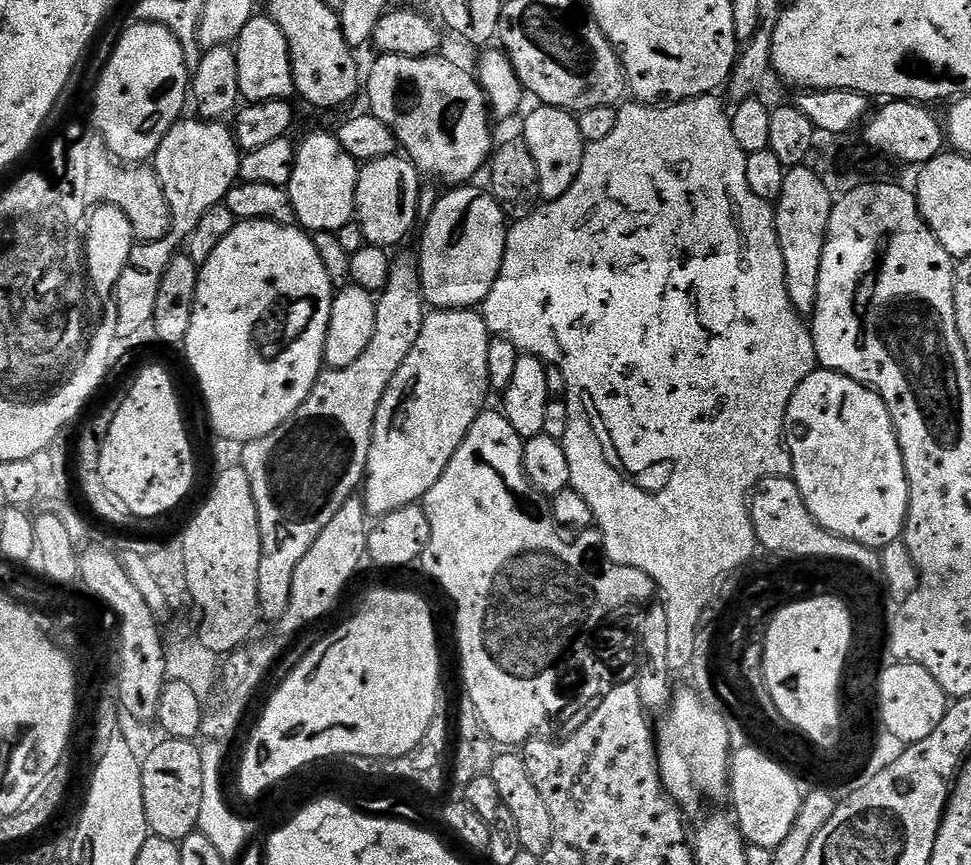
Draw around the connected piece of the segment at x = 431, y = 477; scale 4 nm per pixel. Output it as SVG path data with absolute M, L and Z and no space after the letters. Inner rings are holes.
M446 308L432 310L425 315L422 334L418 334L418 342L414 342L414 350L410 350L406 362L402 362L398 374L394 374L394 382L390 382L378 406L372 427L367 476L362 485L362 497L369 517L379 518L423 501L434 482L442 478L450 458L454 458L470 426L485 411L484 399L490 393L486 362L489 339L488 323L479 311Z

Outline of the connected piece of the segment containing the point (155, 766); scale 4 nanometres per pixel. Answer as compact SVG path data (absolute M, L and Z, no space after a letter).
M171 738L161 739L161 744L156 744L148 752L148 757L145 755L142 760L142 798L145 800L145 814L148 819L148 827L151 835L161 836L167 840L181 841L185 840L192 832L197 831L199 822L199 811L202 807L202 790L203 790L203 772L202 772L202 754L199 747L190 740L173 740Z

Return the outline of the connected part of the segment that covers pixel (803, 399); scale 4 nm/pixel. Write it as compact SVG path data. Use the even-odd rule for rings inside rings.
M814 371L802 381L798 390L794 390L794 398L790 398L790 406L786 410L786 418L784 419L784 439L788 445L788 452L792 455L791 479L796 481L798 490L802 494L812 517L827 532L833 532L835 536L846 538L851 543L864 544L868 548L877 550L883 550L895 540L903 537L904 524L908 521L908 479L904 469L902 450L896 437L896 428L892 424L888 407L884 405L884 400L878 393L872 391L868 385L859 384L858 381L851 380L849 376L842 375L841 372Z

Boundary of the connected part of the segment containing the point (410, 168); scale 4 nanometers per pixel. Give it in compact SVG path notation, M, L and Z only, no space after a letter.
M403 155L387 156L377 160L367 161L360 168L360 177L356 183L356 215L355 219L360 226L360 232L365 241L376 245L377 248L395 249L395 244L400 244L412 232L412 227L418 224L416 218L416 207L420 201L422 191L421 173L417 172L416 165Z

